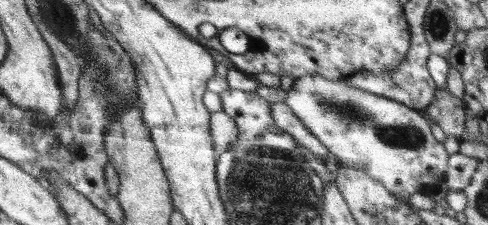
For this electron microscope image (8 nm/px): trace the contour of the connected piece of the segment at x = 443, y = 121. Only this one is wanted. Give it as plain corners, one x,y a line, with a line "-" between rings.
442,87
437,88
434,98
425,108
425,113
442,128
446,136
454,136
461,142
465,132
465,122
471,116
462,99

